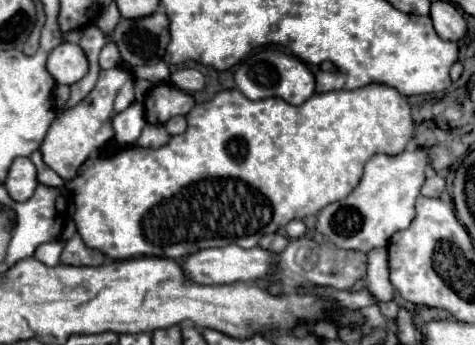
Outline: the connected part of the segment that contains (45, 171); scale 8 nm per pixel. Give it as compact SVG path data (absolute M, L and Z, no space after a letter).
M39 150L31 154L31 162L33 162L35 168L37 168L37 180L39 180L39 184L43 184L43 186L47 186L47 188L63 188L63 186L65 186L65 180L63 180L61 176L57 176L57 174L41 160L41 152L39 152Z

